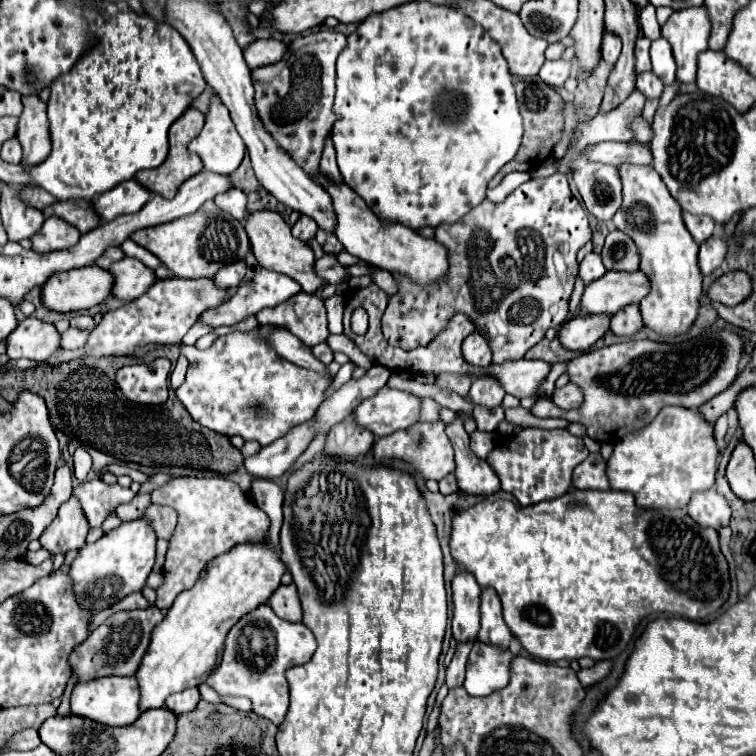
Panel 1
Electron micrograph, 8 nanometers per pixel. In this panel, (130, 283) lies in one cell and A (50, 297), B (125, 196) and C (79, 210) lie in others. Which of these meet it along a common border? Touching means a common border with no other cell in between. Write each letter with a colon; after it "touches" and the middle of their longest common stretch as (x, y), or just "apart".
A: touches (113, 281)
B: apart
C: apart

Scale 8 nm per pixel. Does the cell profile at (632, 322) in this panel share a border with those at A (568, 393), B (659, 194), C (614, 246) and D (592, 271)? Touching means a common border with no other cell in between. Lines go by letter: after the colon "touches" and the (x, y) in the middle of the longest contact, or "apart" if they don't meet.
A: apart
B: touches (640, 314)
C: apart
D: apart

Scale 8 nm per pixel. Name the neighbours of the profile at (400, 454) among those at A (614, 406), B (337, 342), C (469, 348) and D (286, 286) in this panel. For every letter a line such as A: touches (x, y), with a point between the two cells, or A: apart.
A: apart
B: apart
C: apart
D: apart

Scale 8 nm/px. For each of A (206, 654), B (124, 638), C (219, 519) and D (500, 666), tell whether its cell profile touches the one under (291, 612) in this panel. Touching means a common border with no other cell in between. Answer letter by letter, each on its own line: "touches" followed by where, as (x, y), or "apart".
A: touches (271, 593)
B: apart
C: apart
D: apart

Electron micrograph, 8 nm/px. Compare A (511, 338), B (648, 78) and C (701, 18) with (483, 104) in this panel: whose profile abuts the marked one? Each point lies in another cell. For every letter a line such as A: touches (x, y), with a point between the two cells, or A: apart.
A: touches (462, 216)
B: apart
C: apart

